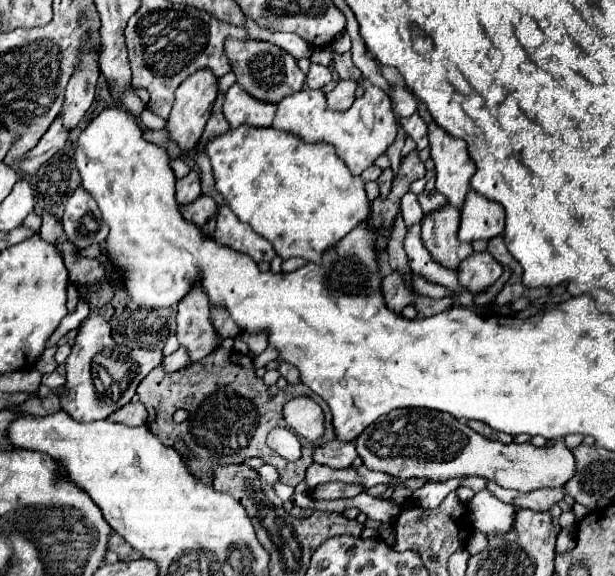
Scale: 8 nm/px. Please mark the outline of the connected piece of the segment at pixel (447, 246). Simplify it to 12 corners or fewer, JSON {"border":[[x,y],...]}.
{"border":[[460,210],[424,216],[422,242],[436,262],[456,270],[474,250],[458,240]]}

